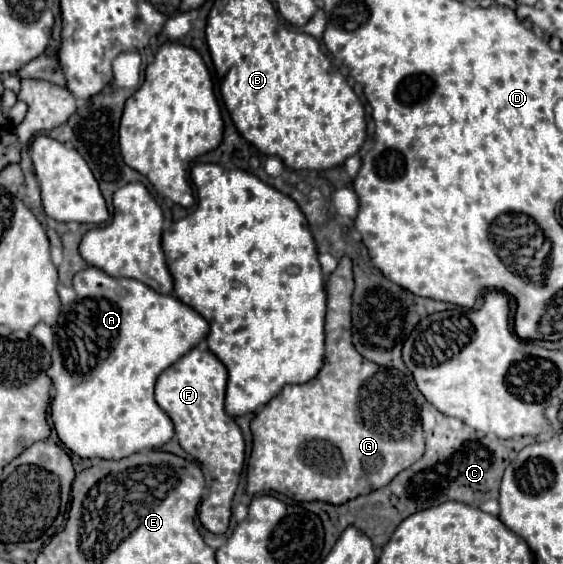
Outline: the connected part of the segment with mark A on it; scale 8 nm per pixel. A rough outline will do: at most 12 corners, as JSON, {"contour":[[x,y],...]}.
{"contour":[[89,266],[53,326],[51,420],[79,458],[173,438],[157,376],[207,320]]}

